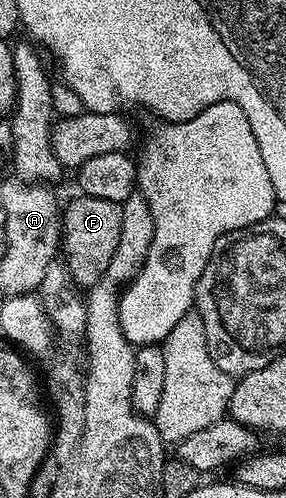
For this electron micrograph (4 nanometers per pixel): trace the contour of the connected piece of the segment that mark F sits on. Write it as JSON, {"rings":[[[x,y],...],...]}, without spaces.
{"rings":[[[77,197],[62,210],[62,254],[77,287],[91,288],[106,268],[110,268],[114,248],[118,248],[118,236],[122,236],[122,205],[110,200]]]}

